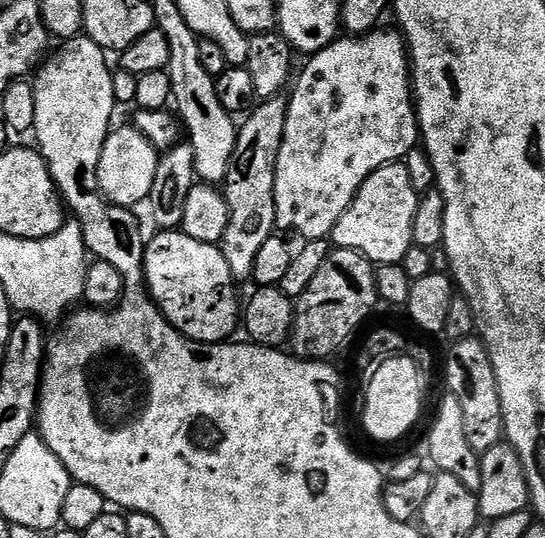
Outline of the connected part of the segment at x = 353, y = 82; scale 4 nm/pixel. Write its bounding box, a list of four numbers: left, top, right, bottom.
[274,29,421,240]

